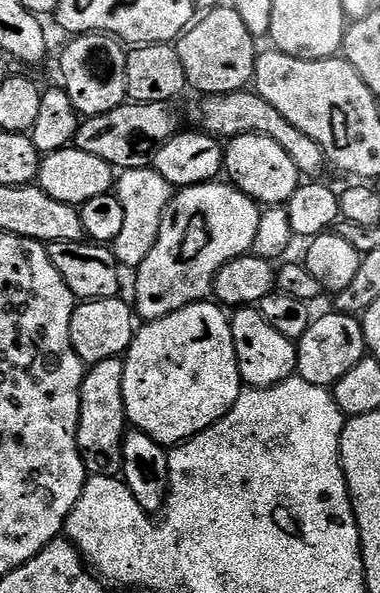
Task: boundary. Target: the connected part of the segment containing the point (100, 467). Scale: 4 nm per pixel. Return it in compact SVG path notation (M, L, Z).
M124 358L108 359L92 364L86 370L81 386L81 408L77 426L77 448L86 472L99 479L115 479L122 474L123 441L127 430L123 401Z

